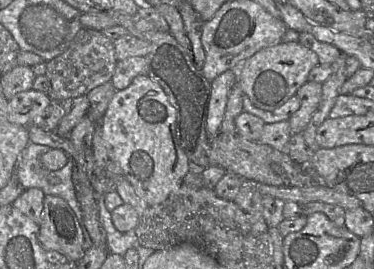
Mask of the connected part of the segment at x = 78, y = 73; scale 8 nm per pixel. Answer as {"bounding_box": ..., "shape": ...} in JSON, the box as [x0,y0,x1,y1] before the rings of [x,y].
{"bounding_box":[46,27,117,101],"shape":[[[82,27],[61,55],[47,61],[46,76],[51,82],[48,95],[52,101],[87,95],[92,89],[111,81],[117,62],[113,40],[99,30]]]}

